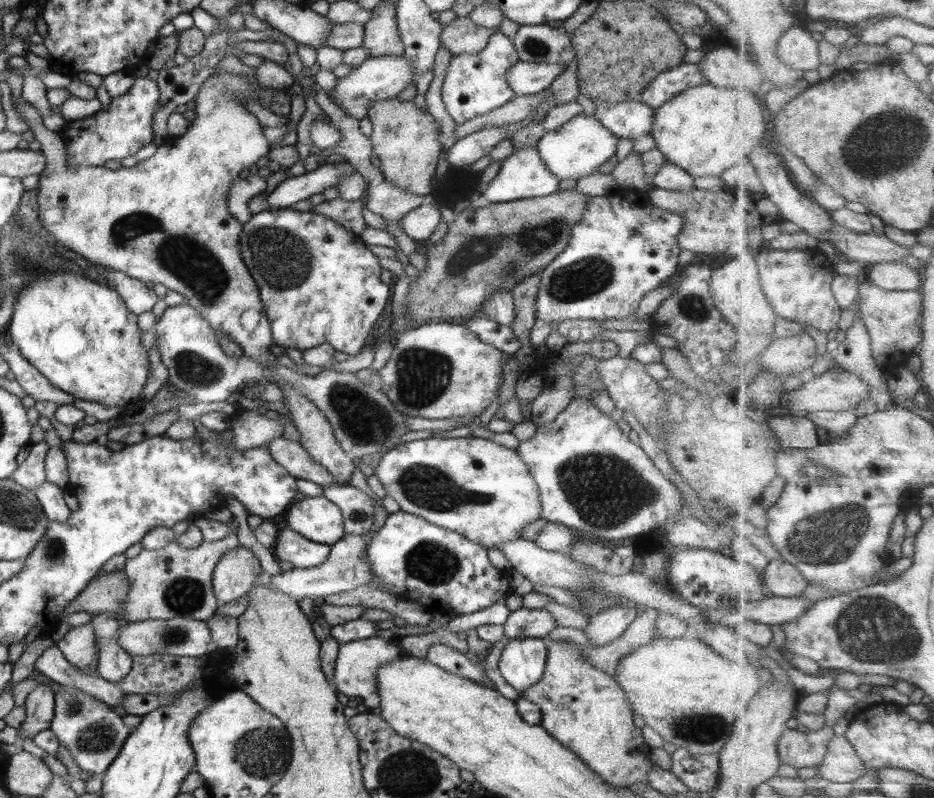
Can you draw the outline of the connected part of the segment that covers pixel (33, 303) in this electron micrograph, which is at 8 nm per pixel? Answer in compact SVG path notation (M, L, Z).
M51 270L35 276L16 296L8 335L18 346L21 355L37 368L54 387L74 399L98 402L104 406L118 406L121 416L137 412L145 402L142 393L150 376L151 360L143 345L137 315L128 310L122 297L108 286L76 274L71 270Z

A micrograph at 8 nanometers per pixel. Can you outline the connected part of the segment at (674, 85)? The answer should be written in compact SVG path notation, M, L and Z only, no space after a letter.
M682 63L676 68L667 69L654 78L652 82L642 91L642 104L650 106L652 109L666 104L678 93L707 82L698 65L692 63Z

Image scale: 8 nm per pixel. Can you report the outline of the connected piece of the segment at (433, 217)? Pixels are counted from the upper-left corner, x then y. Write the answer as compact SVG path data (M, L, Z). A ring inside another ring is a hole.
M428 200L399 220L401 229L414 240L427 240L441 222L439 205Z

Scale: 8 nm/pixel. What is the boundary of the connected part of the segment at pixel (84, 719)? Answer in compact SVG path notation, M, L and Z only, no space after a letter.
M62 685L62 688L62 691L55 694L53 720L50 722L49 729L58 738L60 744L66 745L72 758L82 770L93 774L104 774L106 769L114 762L115 757L118 756L124 741L130 736L131 729L122 721L122 716L112 711L111 707L105 702L71 686Z

